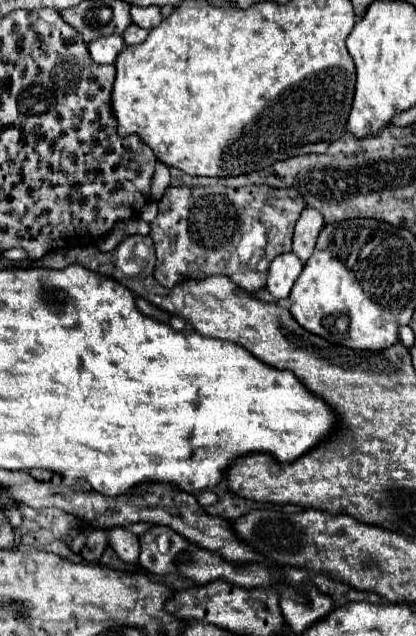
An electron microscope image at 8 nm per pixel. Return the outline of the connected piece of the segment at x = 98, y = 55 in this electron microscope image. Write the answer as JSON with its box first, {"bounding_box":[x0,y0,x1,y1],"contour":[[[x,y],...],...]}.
{"bounding_box":[89,34,123,64],"contour":[[[111,34],[89,42],[89,54],[97,64],[113,64],[123,46],[123,38],[119,34]]]}

